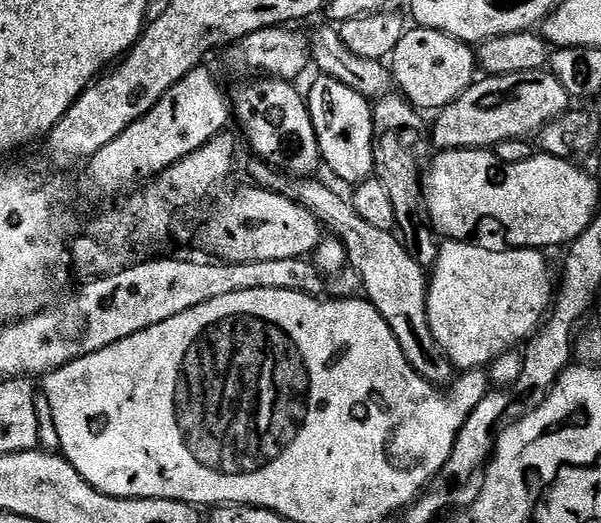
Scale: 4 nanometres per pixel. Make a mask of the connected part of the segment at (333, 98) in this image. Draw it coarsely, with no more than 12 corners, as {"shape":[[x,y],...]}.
{"shape":[[319,76],[308,92],[322,161],[350,187],[374,171],[374,110]]}

